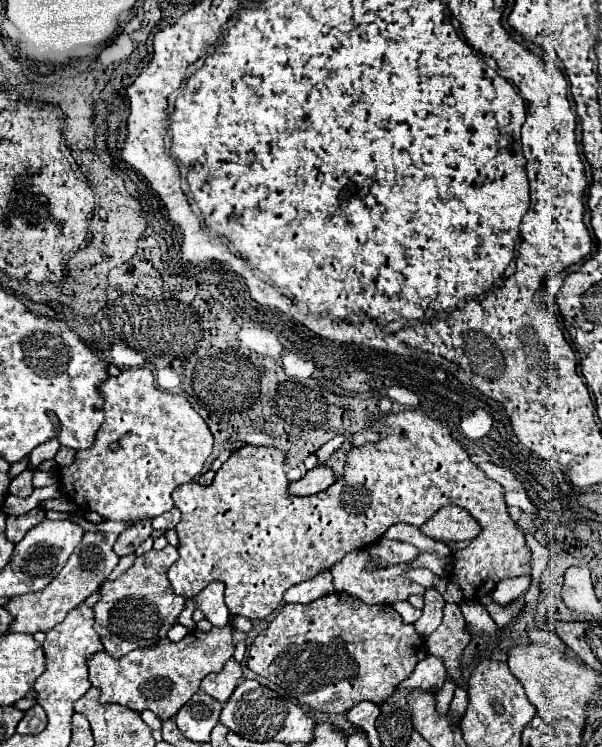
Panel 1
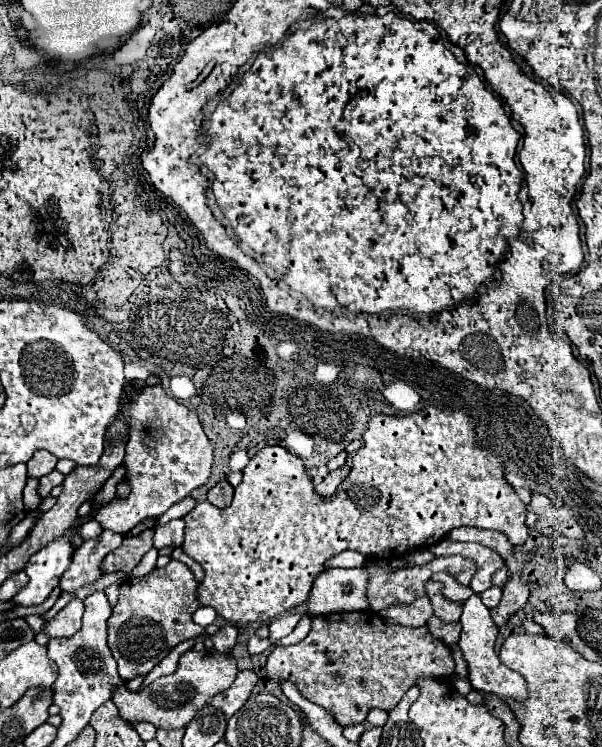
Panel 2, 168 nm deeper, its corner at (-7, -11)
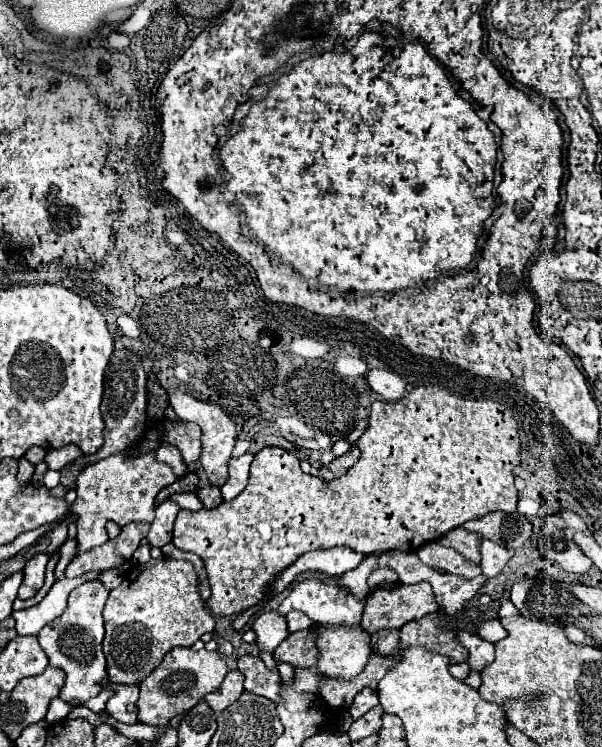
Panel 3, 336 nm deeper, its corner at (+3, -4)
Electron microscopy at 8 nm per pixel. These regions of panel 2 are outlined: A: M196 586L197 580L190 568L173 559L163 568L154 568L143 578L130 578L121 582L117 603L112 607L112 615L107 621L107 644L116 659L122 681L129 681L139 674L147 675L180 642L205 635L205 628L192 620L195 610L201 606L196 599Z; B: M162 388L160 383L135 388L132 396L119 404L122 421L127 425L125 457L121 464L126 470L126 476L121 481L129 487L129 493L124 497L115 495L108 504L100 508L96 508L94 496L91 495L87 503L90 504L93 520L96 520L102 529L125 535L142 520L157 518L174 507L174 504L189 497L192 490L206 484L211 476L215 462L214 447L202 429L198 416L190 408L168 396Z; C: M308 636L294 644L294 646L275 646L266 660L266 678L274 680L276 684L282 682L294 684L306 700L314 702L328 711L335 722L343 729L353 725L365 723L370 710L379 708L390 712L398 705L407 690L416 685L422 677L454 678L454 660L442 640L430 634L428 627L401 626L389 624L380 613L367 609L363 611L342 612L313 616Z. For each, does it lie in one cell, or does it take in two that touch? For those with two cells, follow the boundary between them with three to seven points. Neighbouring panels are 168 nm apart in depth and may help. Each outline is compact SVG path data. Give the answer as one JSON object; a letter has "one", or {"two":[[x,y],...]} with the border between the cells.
{"A":"one","B":"one","C":"one"}

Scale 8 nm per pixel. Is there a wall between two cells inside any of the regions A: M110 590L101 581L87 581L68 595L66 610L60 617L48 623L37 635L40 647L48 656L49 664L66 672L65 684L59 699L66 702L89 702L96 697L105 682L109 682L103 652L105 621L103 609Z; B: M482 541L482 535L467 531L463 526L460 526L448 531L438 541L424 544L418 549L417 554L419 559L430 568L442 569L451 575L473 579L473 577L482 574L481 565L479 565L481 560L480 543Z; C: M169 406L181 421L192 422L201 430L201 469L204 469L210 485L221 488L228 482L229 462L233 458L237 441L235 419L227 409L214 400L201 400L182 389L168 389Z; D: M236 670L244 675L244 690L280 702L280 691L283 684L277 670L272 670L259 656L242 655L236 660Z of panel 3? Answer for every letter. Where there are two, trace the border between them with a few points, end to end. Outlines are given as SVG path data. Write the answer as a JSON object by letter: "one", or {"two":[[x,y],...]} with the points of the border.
{"A":"one","B":{"two":[[436,542],[453,547],[469,560],[478,563]]},"C":"one","D":"one"}

